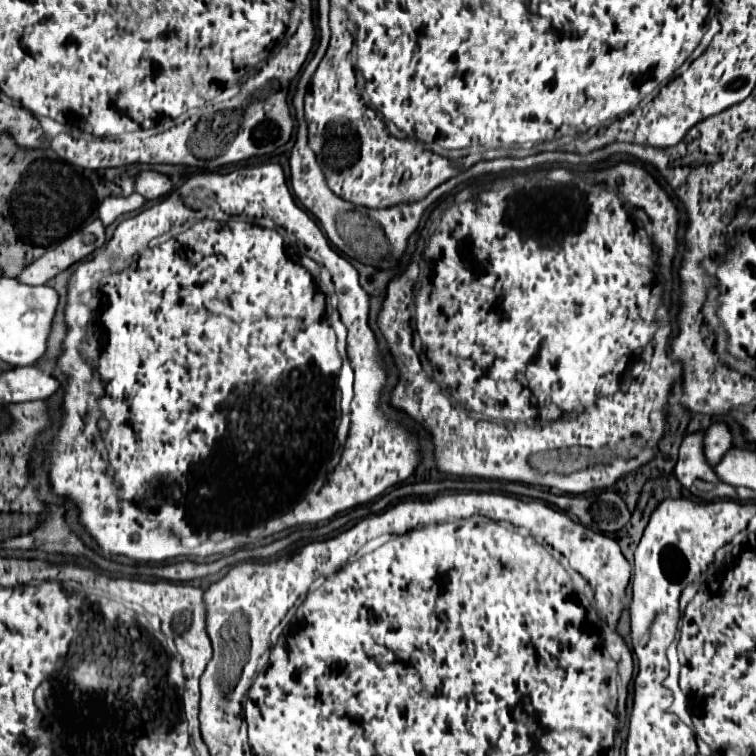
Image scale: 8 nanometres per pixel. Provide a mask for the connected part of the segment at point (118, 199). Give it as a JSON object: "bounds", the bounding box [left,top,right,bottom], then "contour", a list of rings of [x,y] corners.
{"bounds":[99,194,147,226],"contour":[[[131,194],[131,196],[111,196],[111,198],[105,198],[99,206],[99,218],[105,226],[109,226],[111,222],[115,222],[119,216],[123,214],[129,214],[129,212],[135,212],[139,210],[147,200],[141,198],[141,194]]]}

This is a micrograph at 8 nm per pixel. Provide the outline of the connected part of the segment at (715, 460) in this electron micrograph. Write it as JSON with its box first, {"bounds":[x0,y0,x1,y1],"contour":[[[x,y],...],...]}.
{"bounds":[705,422,733,466],"contour":[[[723,422],[713,424],[707,430],[707,436],[705,436],[705,456],[707,456],[707,460],[713,466],[719,464],[721,458],[725,456],[725,452],[731,448],[731,444],[733,444],[733,434],[731,434],[729,426],[723,424]]]}

